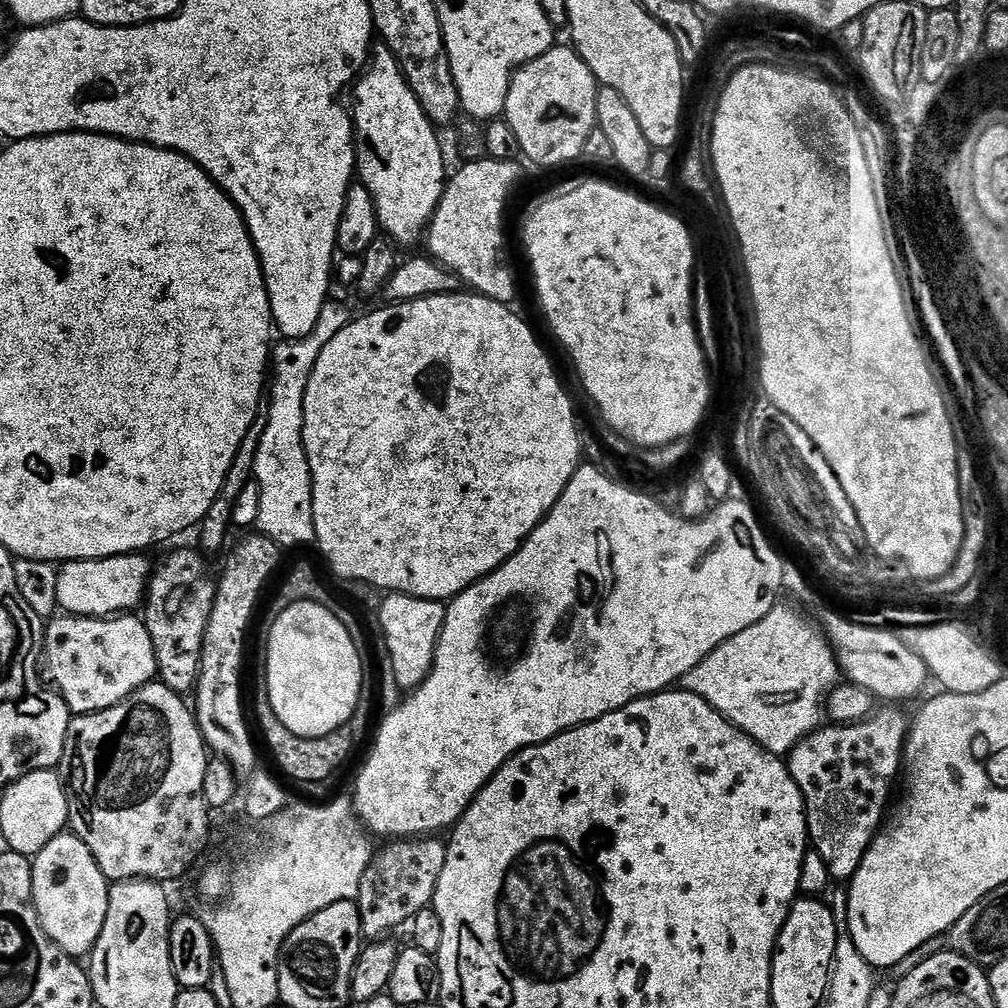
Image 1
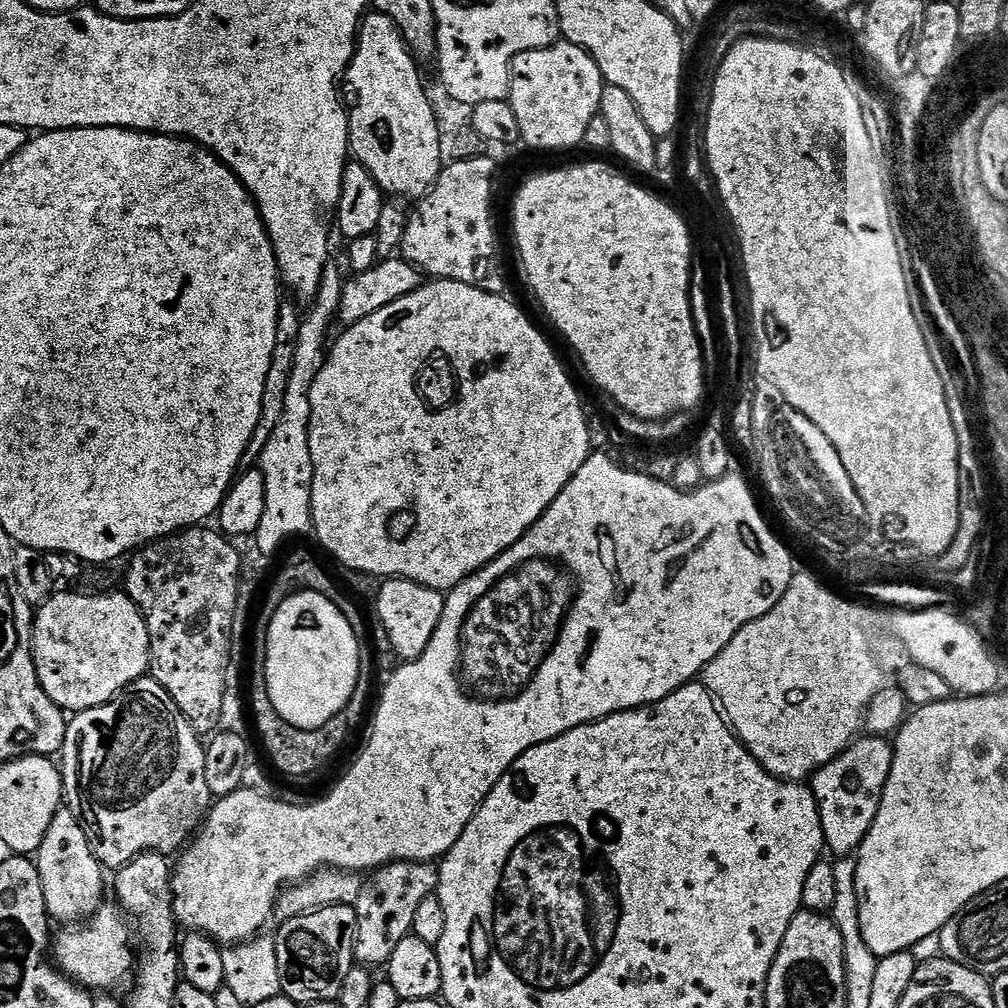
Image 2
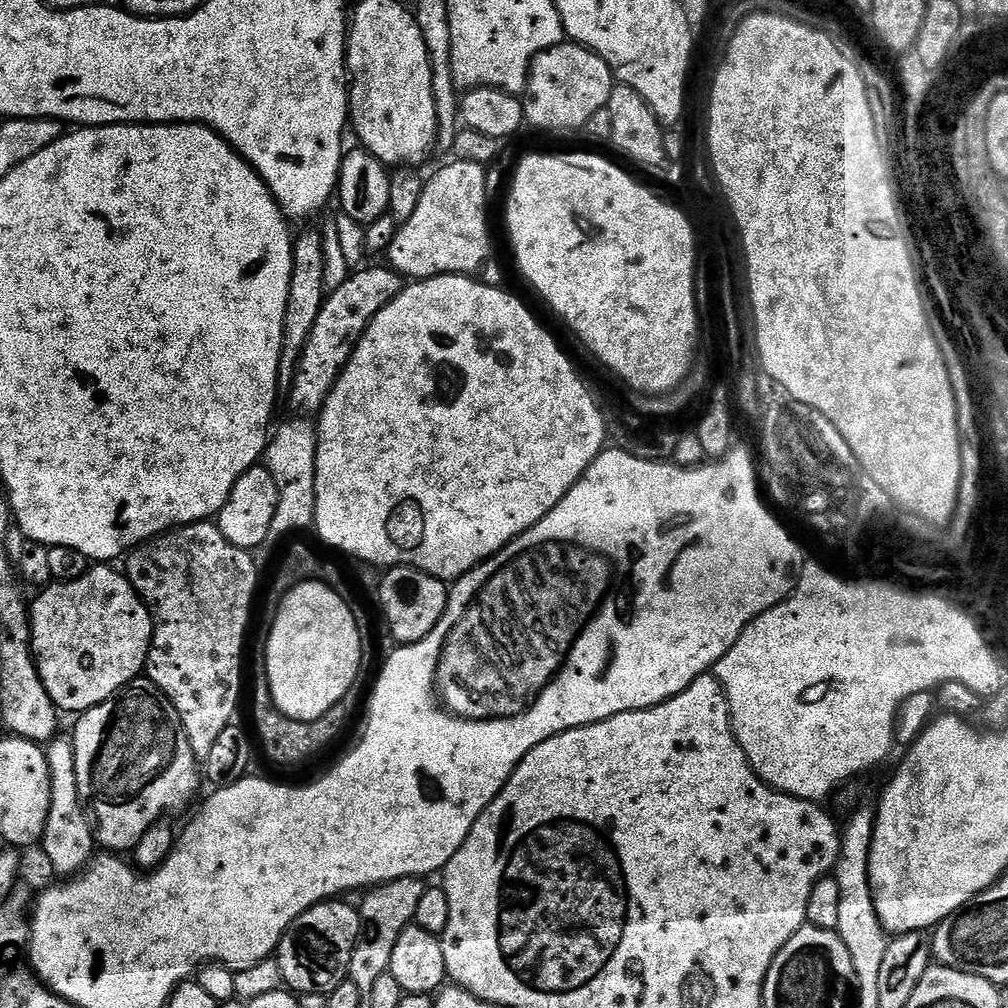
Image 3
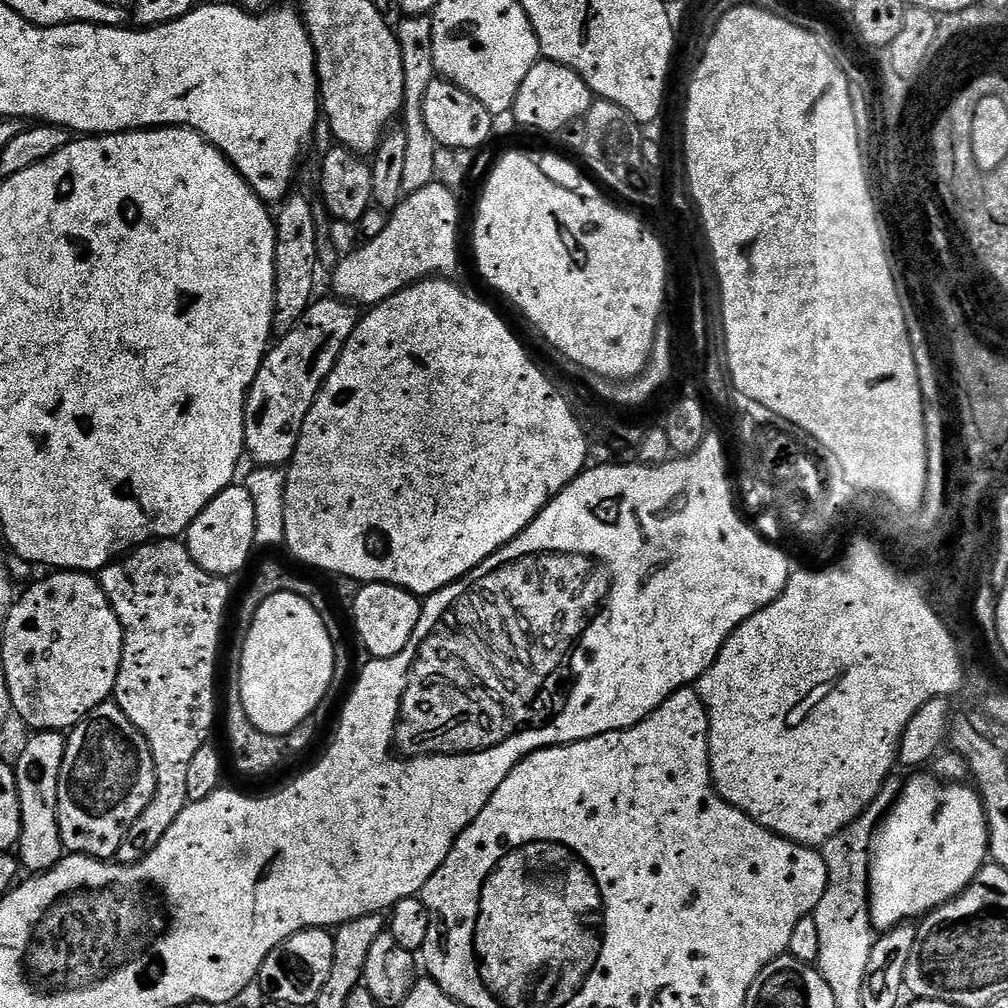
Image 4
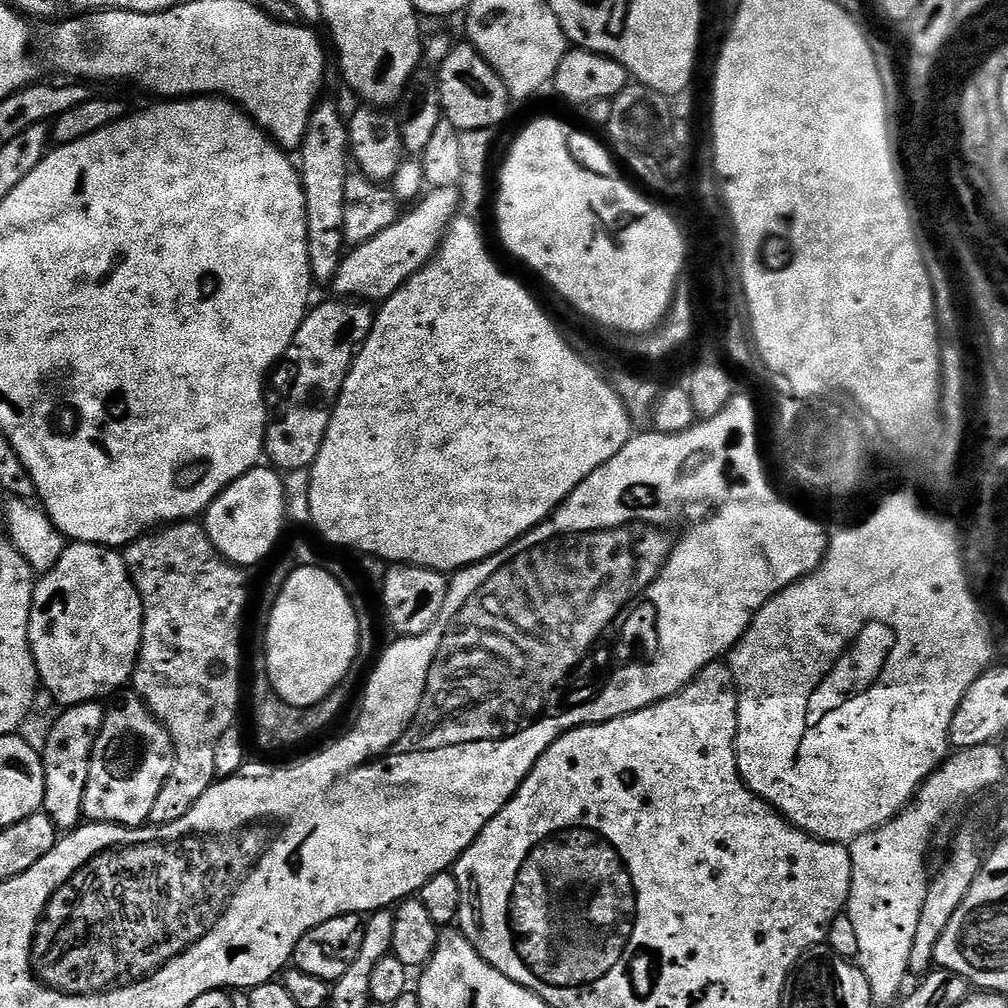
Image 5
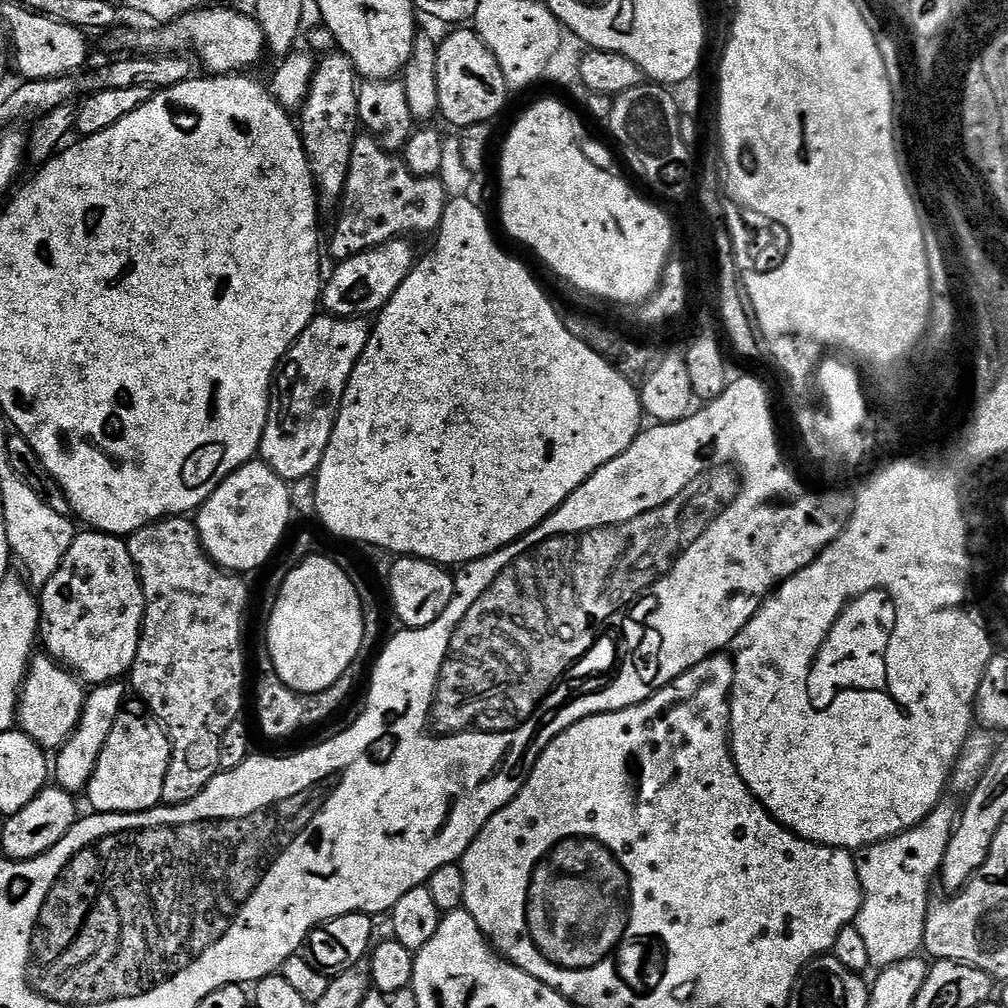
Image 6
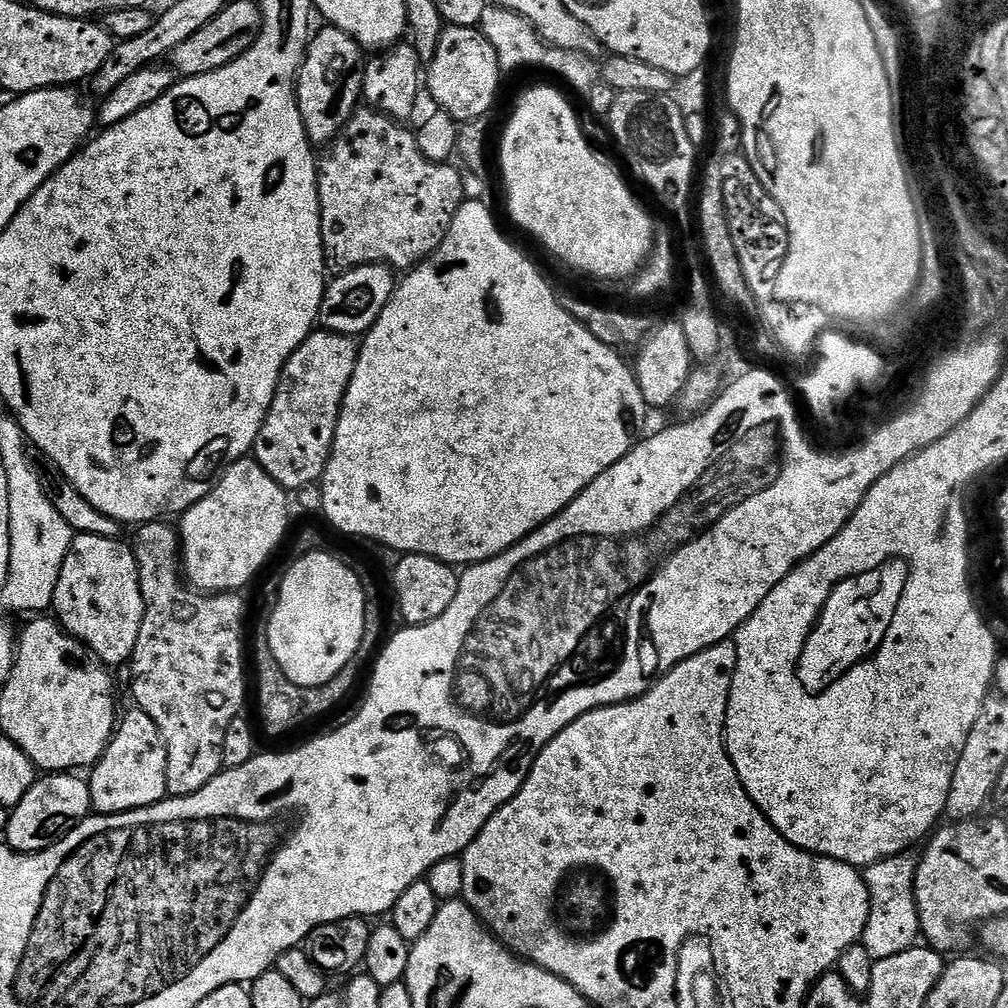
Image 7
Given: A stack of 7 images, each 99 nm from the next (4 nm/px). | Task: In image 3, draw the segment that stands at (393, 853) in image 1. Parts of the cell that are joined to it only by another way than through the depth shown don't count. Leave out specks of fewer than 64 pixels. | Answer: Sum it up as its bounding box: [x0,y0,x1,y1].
[348,876,426,993]

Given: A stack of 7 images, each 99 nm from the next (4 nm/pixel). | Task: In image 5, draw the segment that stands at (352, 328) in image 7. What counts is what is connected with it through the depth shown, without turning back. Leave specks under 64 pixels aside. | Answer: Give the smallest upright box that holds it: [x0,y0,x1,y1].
[334,187,462,302]

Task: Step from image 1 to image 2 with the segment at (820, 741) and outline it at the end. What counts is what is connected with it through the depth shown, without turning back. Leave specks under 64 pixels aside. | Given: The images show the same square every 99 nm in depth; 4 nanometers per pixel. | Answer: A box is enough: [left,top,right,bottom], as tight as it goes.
[810,734,892,858]

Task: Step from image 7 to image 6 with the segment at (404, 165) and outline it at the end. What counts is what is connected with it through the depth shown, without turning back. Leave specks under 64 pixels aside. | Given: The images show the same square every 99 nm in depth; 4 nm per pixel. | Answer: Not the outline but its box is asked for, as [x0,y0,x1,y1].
[332,134,450,262]

